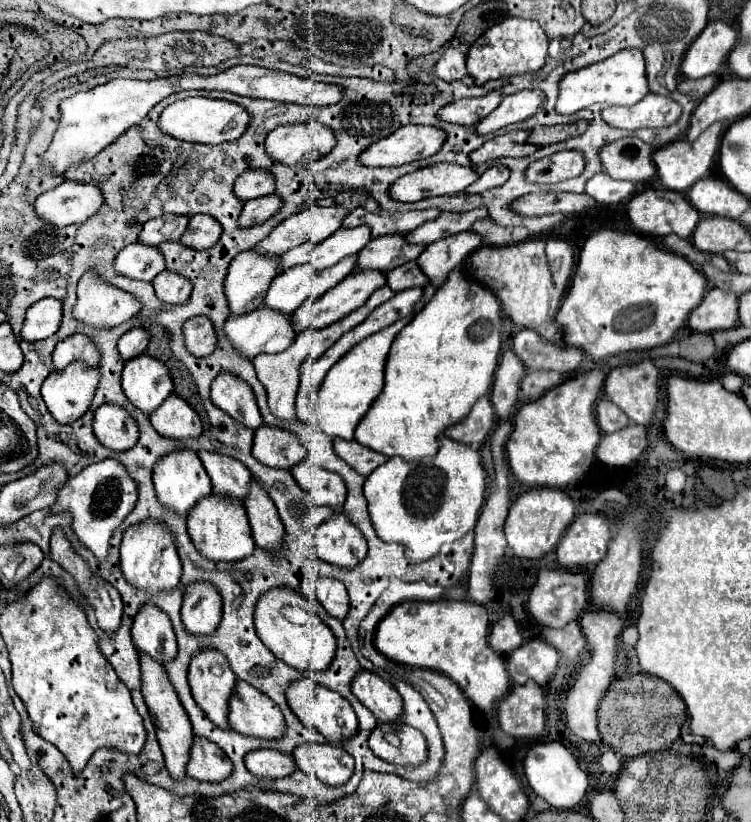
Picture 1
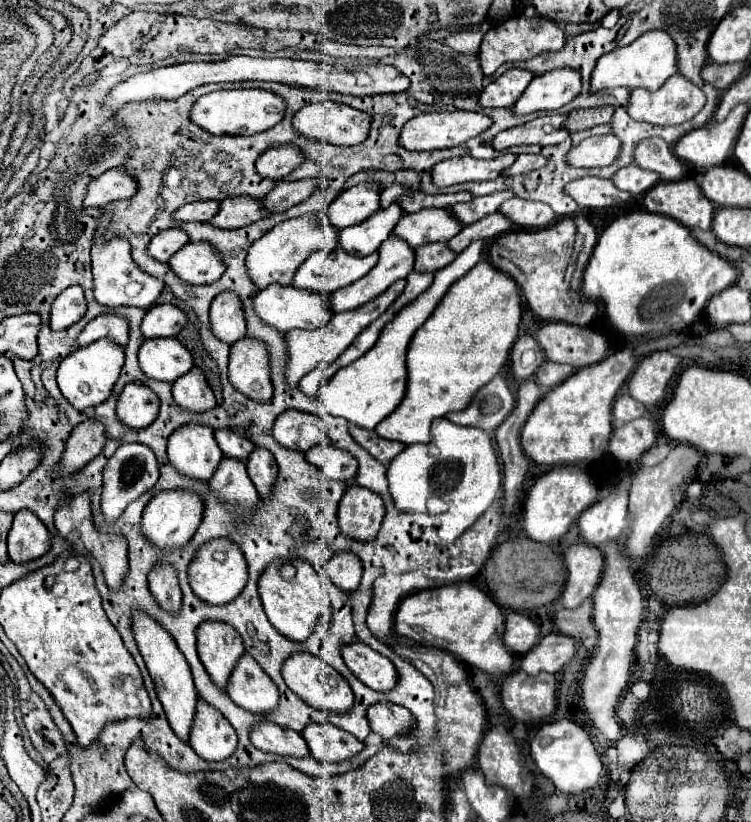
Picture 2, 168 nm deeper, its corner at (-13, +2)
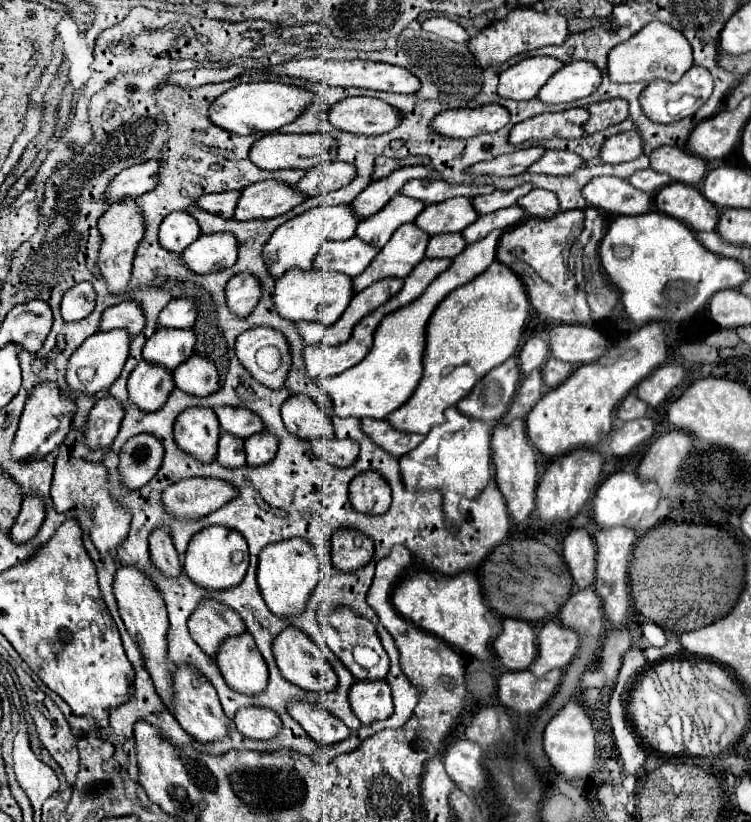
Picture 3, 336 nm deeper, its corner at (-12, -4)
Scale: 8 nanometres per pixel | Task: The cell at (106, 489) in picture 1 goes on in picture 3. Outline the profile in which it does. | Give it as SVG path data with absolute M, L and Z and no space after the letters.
M152 434L132 436L120 450L118 470L122 476L122 486L128 492L140 490L160 470L162 456L164 448L160 440L154 438Z

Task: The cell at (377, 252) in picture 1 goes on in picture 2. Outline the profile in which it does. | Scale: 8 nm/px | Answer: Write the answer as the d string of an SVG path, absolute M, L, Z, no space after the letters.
M423 208L413 214L405 214L393 234L405 238L411 248L427 242L449 242L463 224L455 218L451 208Z

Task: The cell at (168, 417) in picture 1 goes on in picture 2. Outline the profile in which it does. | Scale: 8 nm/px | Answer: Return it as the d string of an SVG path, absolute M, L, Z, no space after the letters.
M193 366L189 372L177 378L177 382L173 382L173 398L181 408L191 412L209 410L217 404L213 390L209 388L201 368L197 366Z

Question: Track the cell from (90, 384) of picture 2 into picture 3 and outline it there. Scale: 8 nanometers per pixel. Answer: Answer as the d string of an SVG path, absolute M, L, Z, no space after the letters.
M110 330L110 332L96 332L84 340L84 344L72 354L66 370L68 388L74 392L82 392L86 396L100 398L120 376L130 348L130 336L126 330Z

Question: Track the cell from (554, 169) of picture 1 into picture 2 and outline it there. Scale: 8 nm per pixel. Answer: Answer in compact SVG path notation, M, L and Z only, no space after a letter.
M615 134L605 136L591 136L569 150L567 160L573 166L581 168L601 168L609 166L621 150L621 140Z

